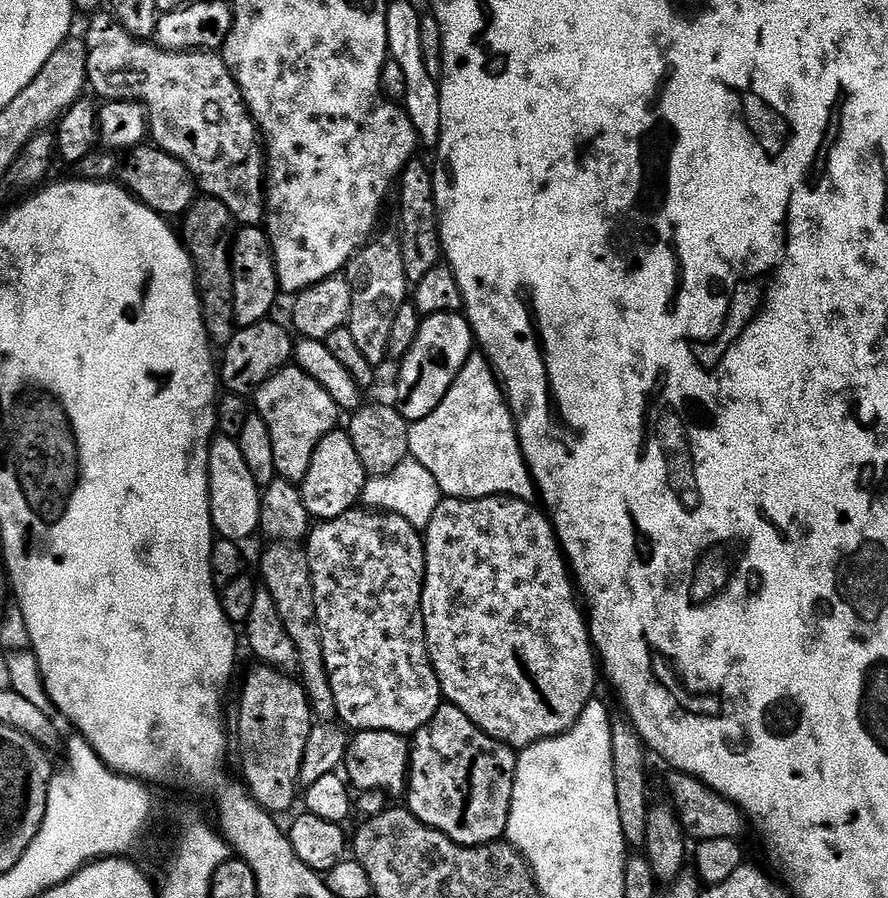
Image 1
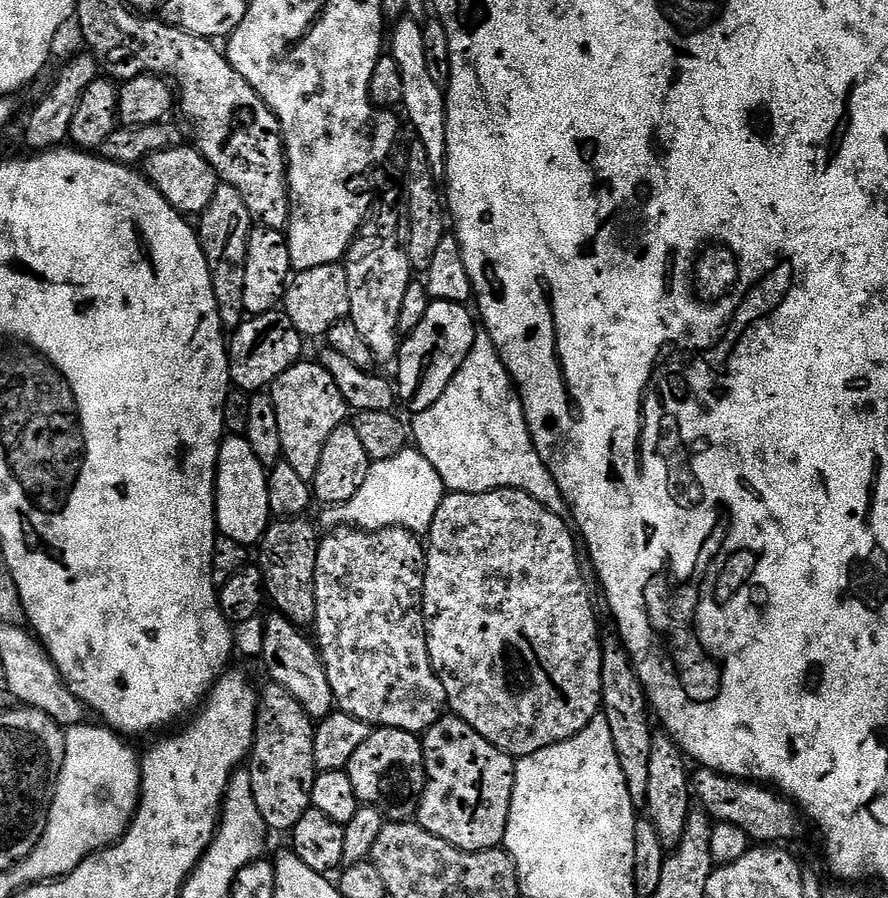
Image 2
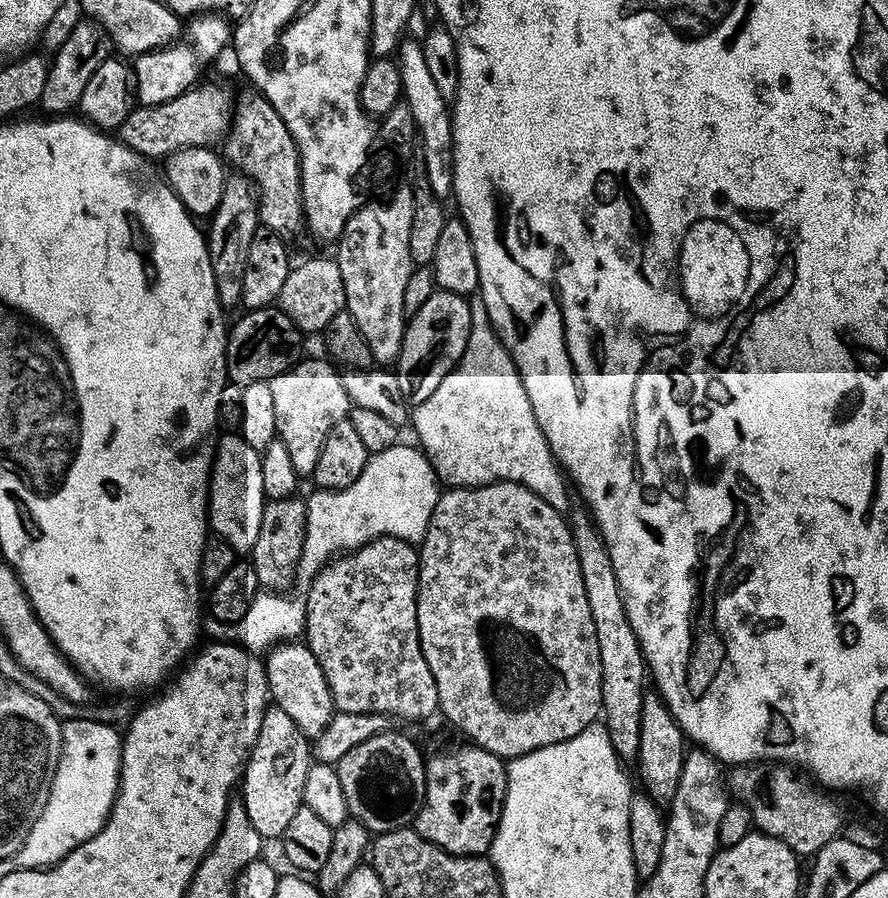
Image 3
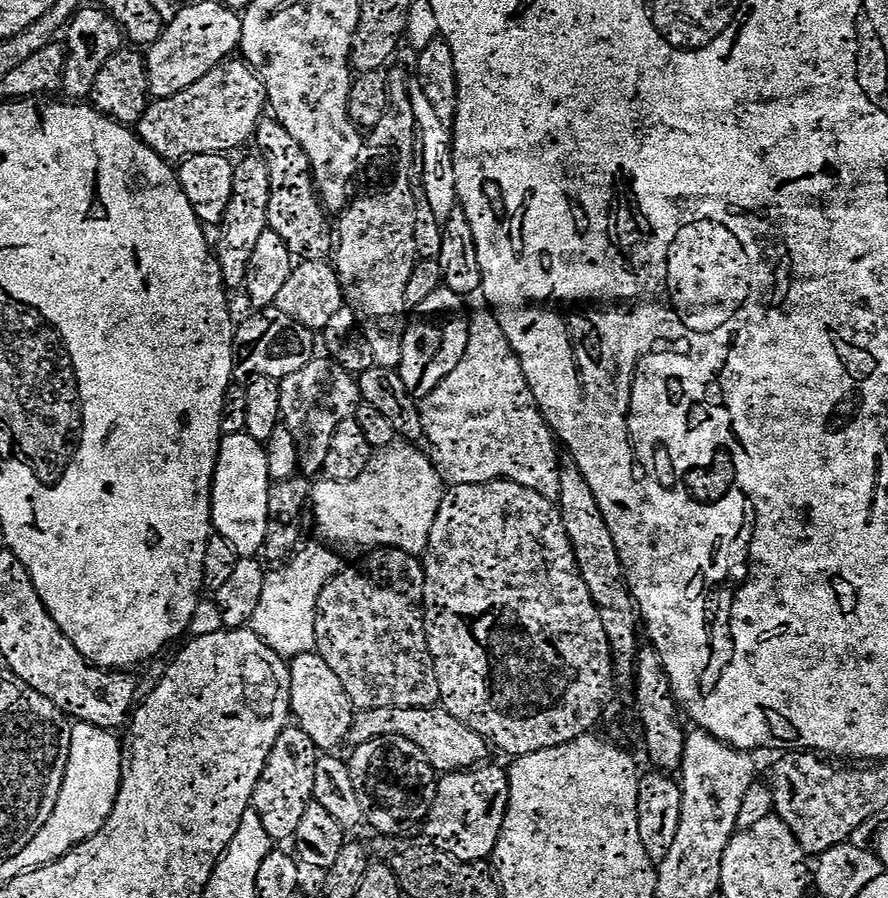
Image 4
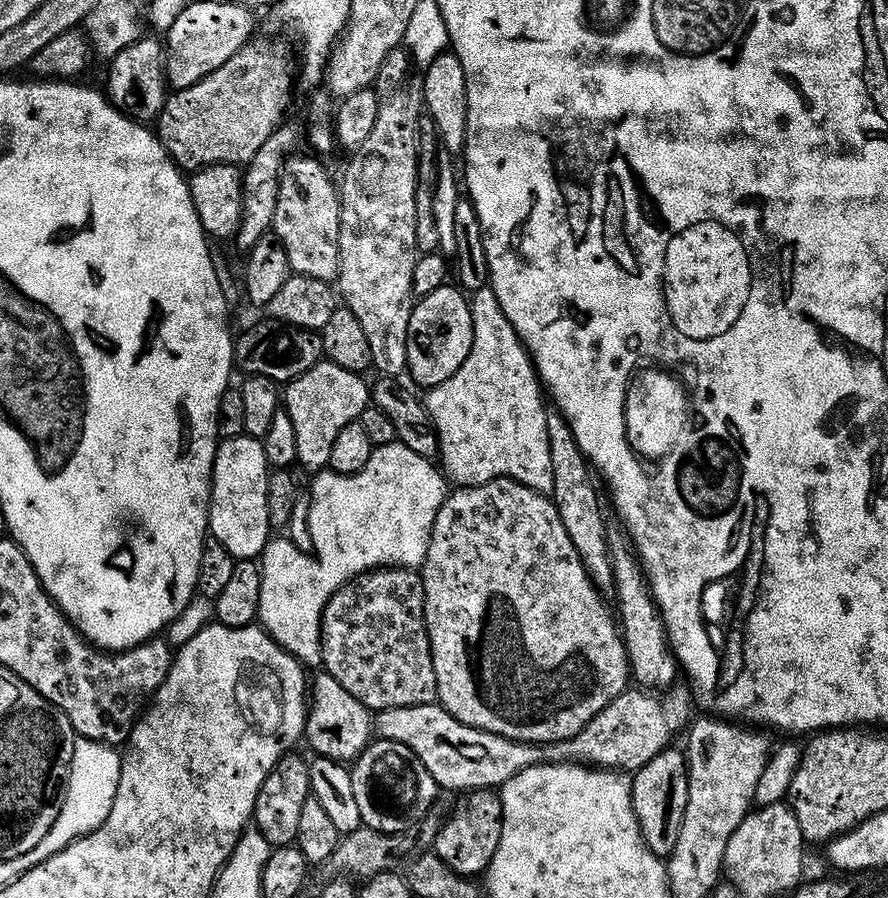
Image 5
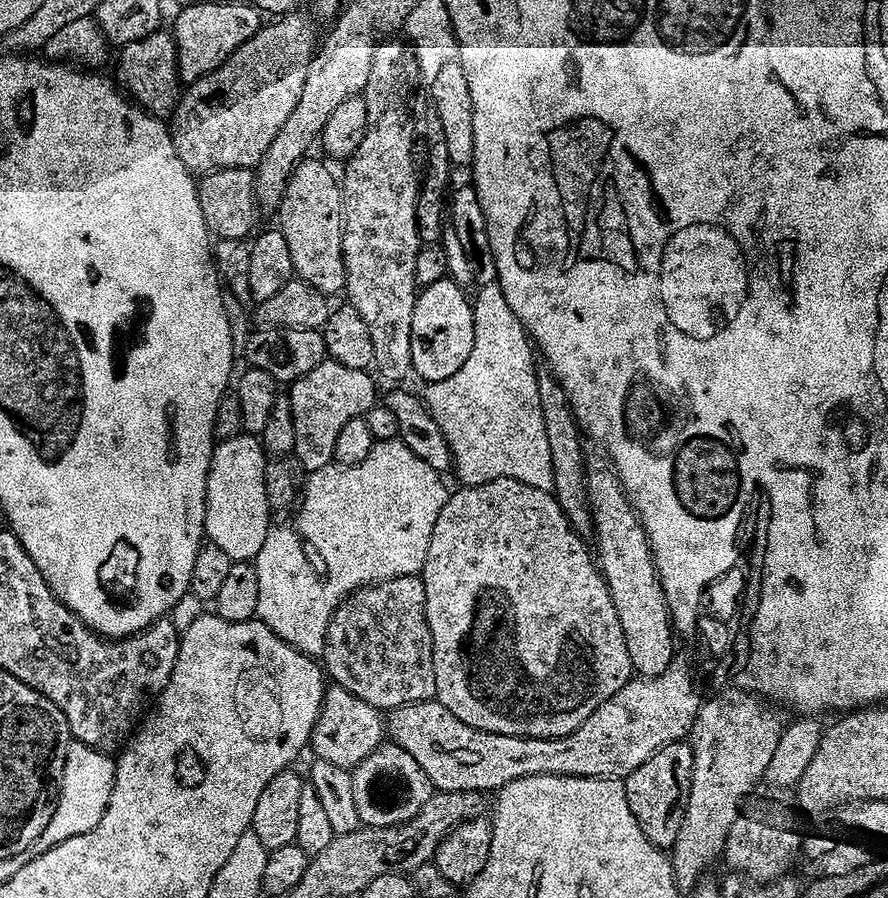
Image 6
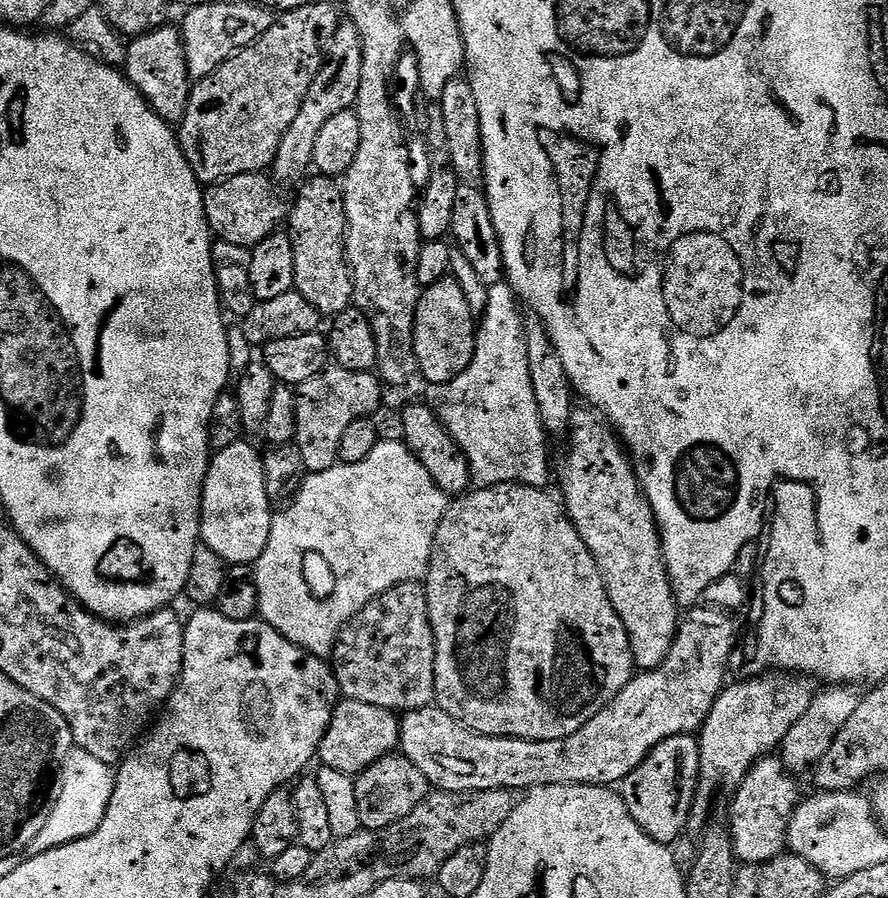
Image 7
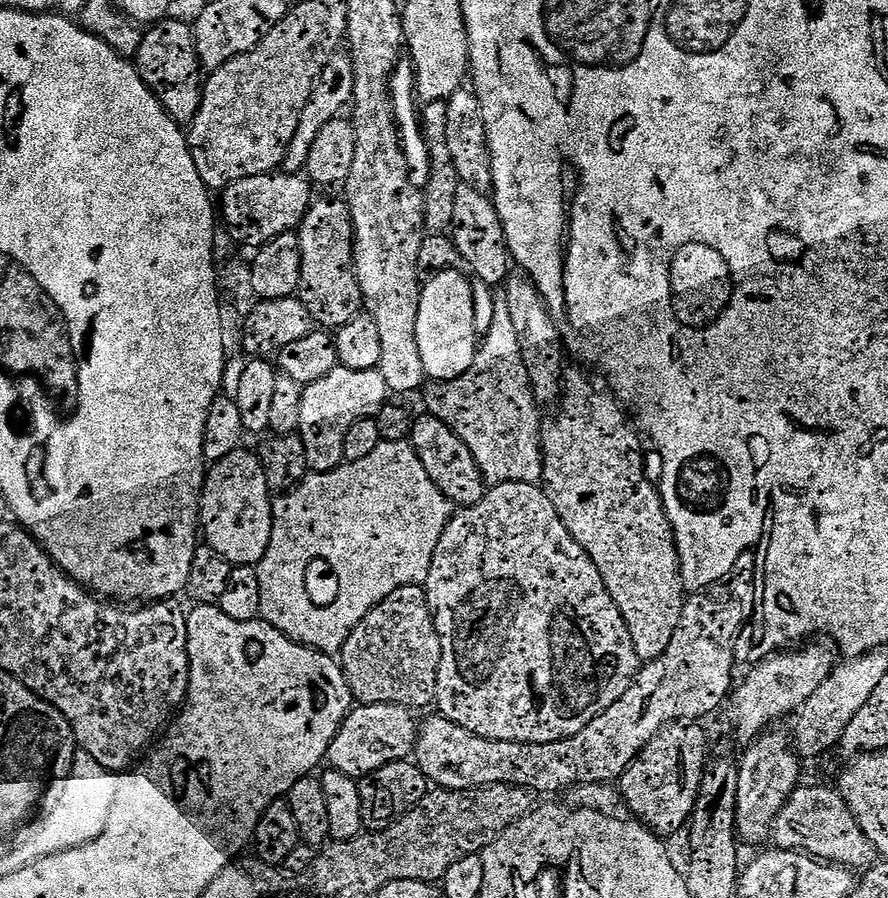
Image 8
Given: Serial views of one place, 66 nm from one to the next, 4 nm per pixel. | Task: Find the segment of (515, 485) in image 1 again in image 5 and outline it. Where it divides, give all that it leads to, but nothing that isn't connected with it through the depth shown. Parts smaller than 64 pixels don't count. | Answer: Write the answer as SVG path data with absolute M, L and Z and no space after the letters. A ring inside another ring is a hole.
M489 286L471 293L470 303L474 318L474 346L470 350L470 358L462 362L462 370L458 370L454 378L431 389L426 396L428 417L440 439L438 460L443 475L451 483L453 480L457 489L477 488L486 482L507 478L551 497L554 490L554 462L550 462L550 434L546 430L549 409L544 408L546 396L540 377L514 326L510 326L510 318L502 314L502 305L498 303L494 290Z

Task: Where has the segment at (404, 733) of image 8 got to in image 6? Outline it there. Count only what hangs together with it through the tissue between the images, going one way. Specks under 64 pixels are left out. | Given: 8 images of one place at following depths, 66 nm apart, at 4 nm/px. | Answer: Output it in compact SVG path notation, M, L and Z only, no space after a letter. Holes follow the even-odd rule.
M332 686L325 691L310 745L311 751L316 751L316 760L325 760L334 766L354 770L362 761L370 758L370 754L374 754L374 750L378 750L385 740L386 720L381 709L362 702L362 698L350 694L344 688Z

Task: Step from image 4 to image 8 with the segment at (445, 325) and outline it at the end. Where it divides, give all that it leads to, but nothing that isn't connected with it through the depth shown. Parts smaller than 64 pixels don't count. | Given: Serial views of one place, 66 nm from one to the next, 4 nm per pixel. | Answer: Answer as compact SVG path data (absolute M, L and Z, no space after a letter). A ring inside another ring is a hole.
M456 268L431 277L421 287L418 306L418 354L422 354L425 377L443 382L466 374L474 366L477 347L472 280Z

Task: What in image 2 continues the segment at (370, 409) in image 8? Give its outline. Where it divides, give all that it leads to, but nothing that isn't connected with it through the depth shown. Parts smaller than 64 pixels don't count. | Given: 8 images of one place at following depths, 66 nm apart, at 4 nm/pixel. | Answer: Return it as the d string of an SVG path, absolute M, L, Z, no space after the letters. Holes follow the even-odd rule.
M301 362L294 365L272 383L270 395L274 414L278 418L283 463L288 464L290 470L294 470L294 474L305 482L315 481L318 462L330 434L334 434L334 430L349 419L348 401L342 398L338 386L332 381L332 373L323 363Z

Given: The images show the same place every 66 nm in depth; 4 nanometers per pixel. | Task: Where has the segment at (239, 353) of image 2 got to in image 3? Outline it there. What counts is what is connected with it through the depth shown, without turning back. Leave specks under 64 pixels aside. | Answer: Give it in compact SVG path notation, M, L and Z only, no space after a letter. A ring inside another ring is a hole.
M280 308L252 312L249 317L244 325L239 325L236 347L232 350L232 374L239 387L251 390L258 384L289 380L313 359L312 333L302 330L302 326L298 326L298 322L294 322L294 318L290 318Z

